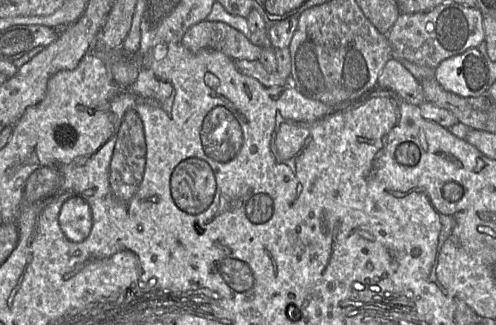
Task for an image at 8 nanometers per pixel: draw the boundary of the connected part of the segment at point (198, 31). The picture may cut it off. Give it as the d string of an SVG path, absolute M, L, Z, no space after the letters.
M204 20L190 27L181 44L191 52L213 49L232 60L258 60L262 48L251 43L240 31L222 22Z

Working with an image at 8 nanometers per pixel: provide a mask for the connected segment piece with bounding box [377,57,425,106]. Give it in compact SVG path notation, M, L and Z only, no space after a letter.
M393 57L387 61L379 74L377 86L392 90L410 104L419 106L425 102L419 81Z

